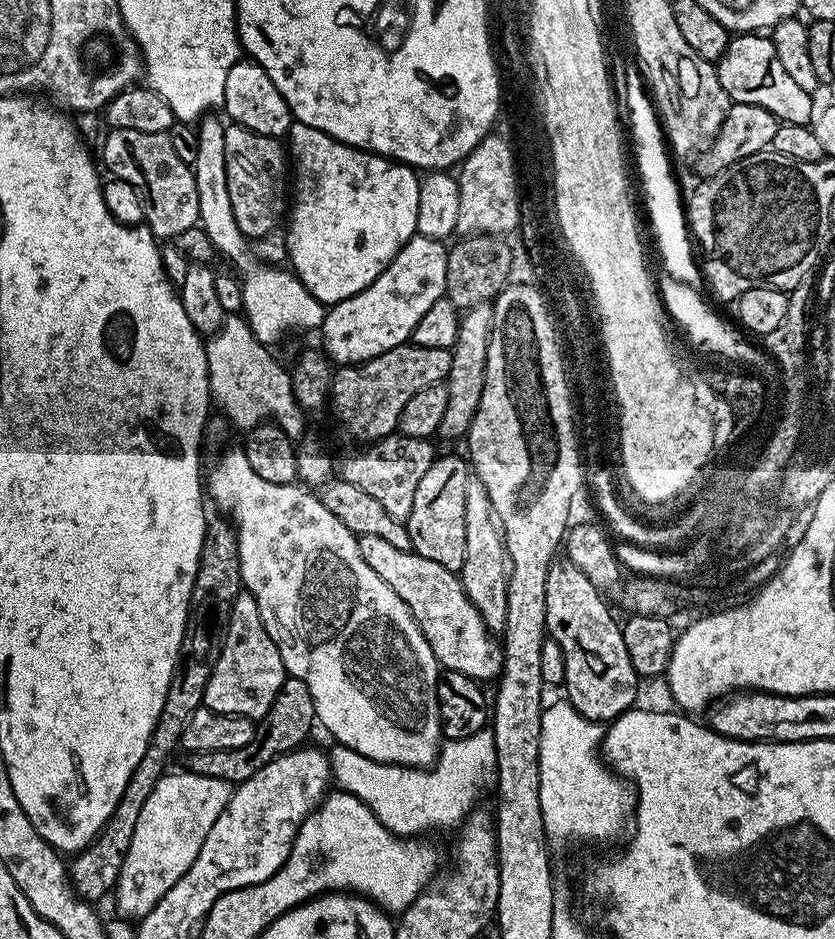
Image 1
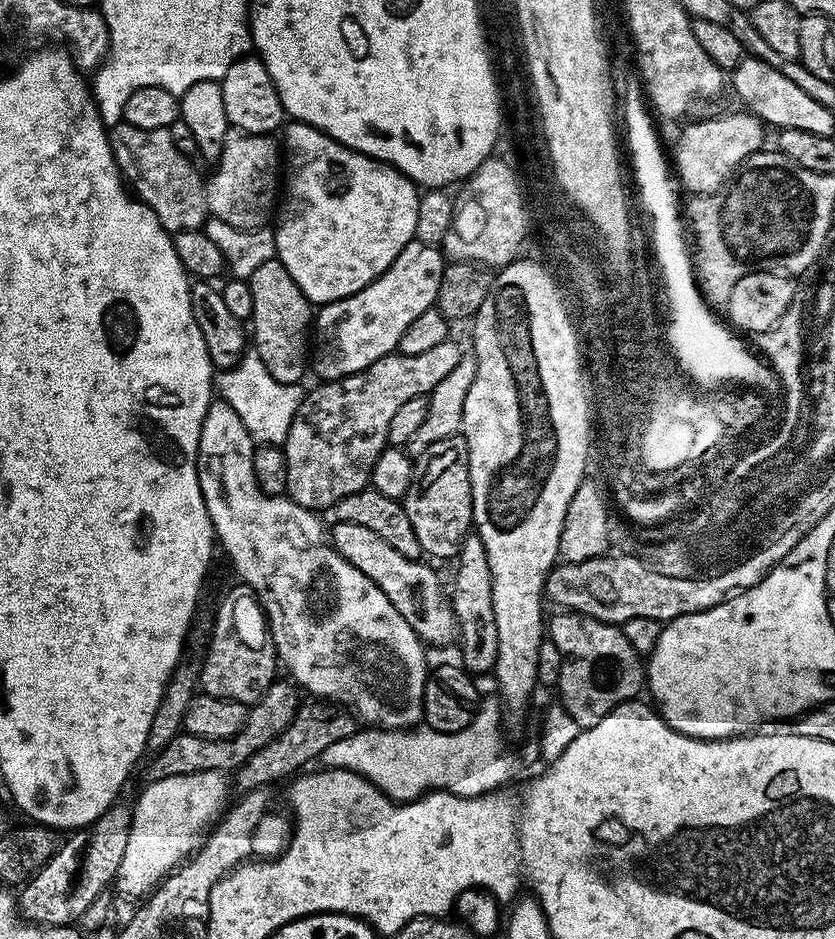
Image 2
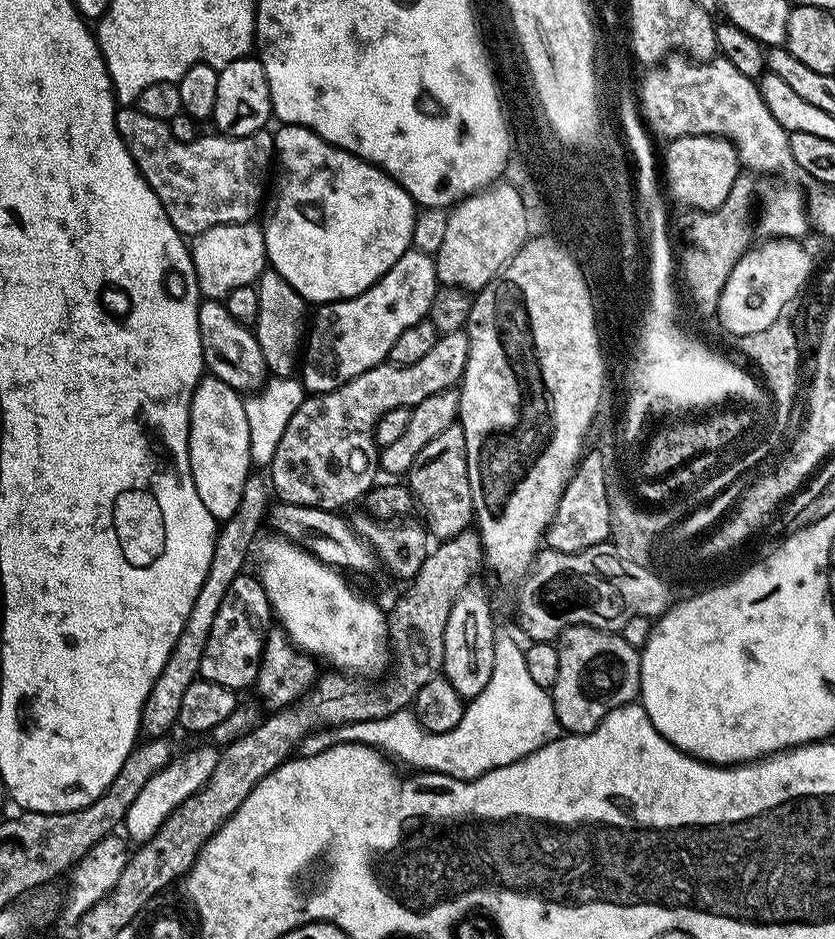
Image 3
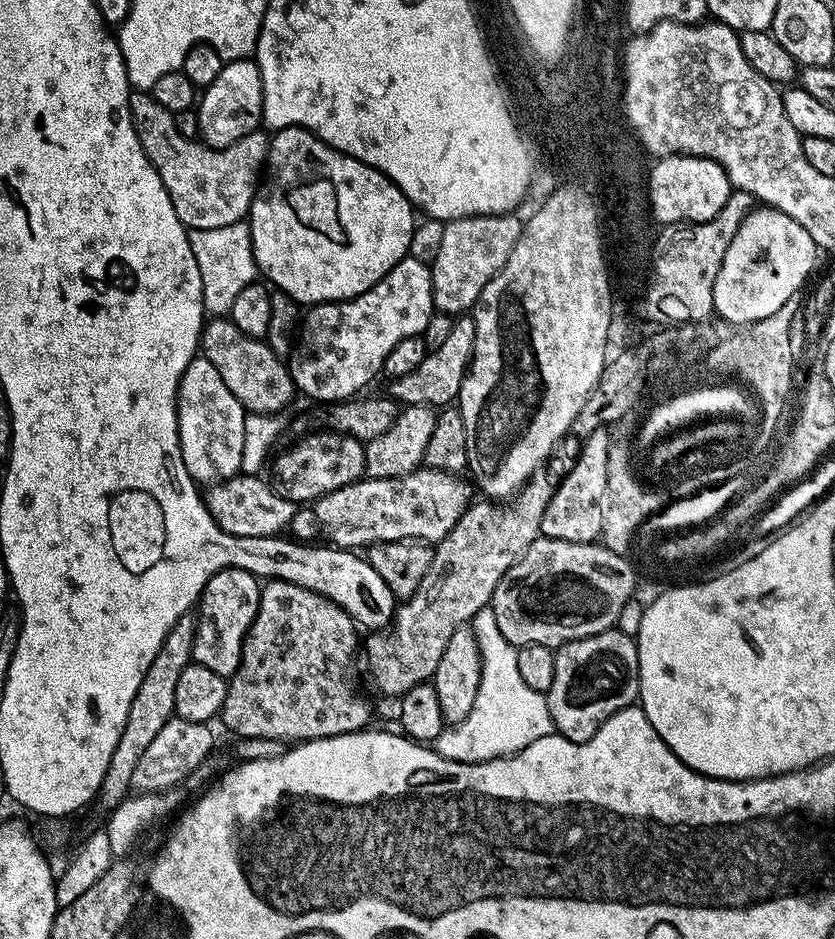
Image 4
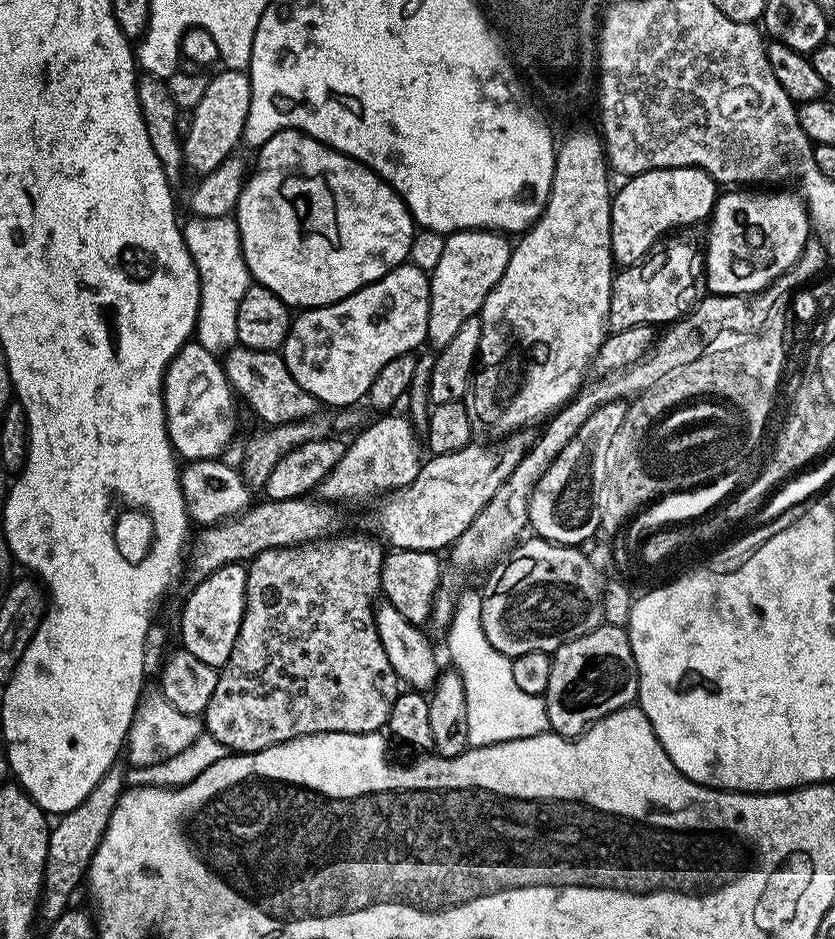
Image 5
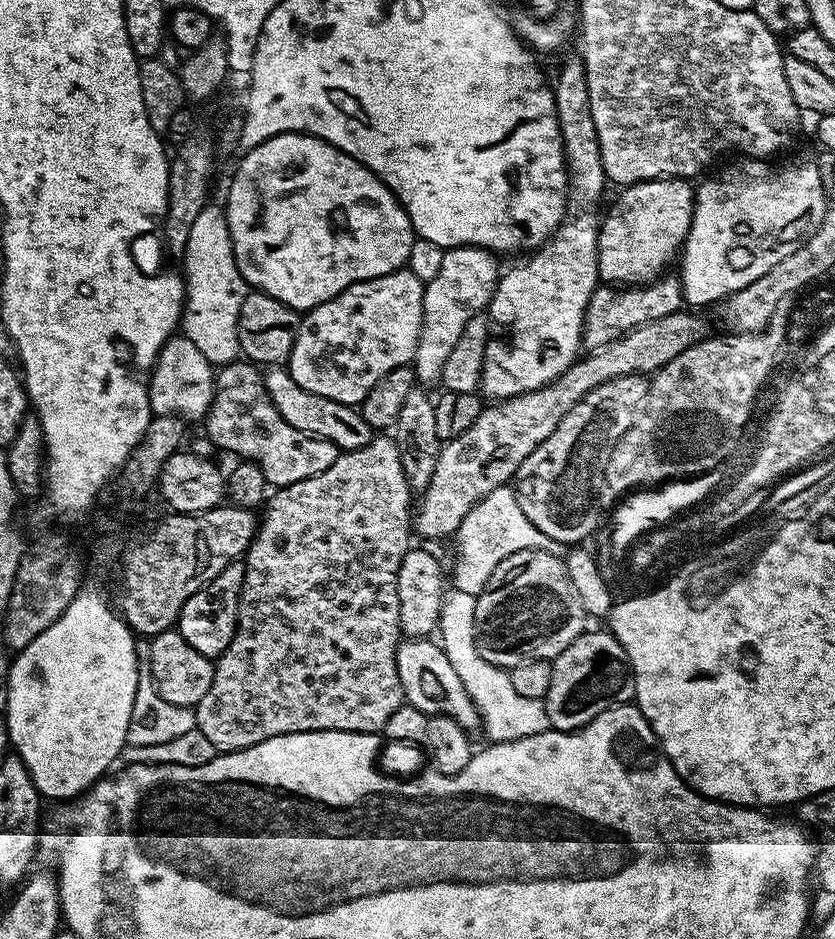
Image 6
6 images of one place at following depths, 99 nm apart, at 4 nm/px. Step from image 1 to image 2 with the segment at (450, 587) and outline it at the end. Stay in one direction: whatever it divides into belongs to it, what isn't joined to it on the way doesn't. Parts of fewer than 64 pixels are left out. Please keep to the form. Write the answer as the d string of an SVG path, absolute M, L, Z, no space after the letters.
M336 522L333 525L330 528L330 539L338 554L342 554L342 558L346 558L350 566L362 570L362 574L366 574L366 578L370 578L370 582L374 582L374 586L378 586L378 590L382 590L386 598L390 598L394 610L398 610L398 614L402 614L406 622L410 622L425 645L448 644L457 639L452 601L445 585L444 588L440 585L431 563L411 560L398 554L394 546L389 546L380 535L374 534L374 530L369 530L358 522Z

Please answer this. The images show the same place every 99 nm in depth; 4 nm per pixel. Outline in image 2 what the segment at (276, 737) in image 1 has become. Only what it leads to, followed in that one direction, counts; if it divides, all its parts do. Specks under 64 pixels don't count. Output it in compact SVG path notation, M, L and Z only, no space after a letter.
M283 679L273 680L271 686L260 695L259 700L249 707L244 729L238 734L234 734L232 739L198 738L194 734L181 731L180 735L175 736L170 742L166 742L166 746L153 755L156 757L153 758L152 765L148 768L147 779L149 781L161 780L195 772L235 773L236 769L241 768L262 746L266 746L282 730L288 728L294 714L300 709L302 696L297 685Z

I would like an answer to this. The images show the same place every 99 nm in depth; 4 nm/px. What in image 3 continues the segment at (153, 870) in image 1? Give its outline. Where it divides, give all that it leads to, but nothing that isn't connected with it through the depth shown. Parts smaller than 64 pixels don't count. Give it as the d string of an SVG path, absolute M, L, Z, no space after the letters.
M215 747L212 748L192 748L181 756L180 753L173 755L171 762L142 786L142 792L138 798L134 798L134 806L130 806L123 823L123 827L128 828L136 842L149 840L179 804L186 802L186 798L195 796L204 787L210 774L214 774L214 766L218 766L220 757L220 752Z

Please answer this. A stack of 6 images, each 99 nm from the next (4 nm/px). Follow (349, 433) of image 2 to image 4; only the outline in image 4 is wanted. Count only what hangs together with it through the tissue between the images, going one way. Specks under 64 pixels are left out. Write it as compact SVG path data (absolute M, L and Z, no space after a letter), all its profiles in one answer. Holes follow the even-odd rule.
M464 314L453 323L450 335L438 350L429 352L418 366L418 370L410 370L410 374L402 374L402 378L391 381L386 388L387 395L401 405L426 404L429 406L448 406L459 397L464 375L470 370L476 323L471 315ZM316 430L299 437L295 443L289 452L284 452L277 458L276 465L272 468L272 476L270 475L272 489L283 500L311 502L342 486L353 484L365 475L364 444L352 436Z

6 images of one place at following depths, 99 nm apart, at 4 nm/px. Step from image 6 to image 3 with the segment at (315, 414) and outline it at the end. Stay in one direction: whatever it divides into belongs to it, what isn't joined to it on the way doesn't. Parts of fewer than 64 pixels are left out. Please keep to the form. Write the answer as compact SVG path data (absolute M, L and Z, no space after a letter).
M201 299L198 306L198 334L202 342L205 369L226 386L241 394L252 394L263 388L270 373L262 358L262 349L256 341L255 331L240 324L226 310L223 299Z

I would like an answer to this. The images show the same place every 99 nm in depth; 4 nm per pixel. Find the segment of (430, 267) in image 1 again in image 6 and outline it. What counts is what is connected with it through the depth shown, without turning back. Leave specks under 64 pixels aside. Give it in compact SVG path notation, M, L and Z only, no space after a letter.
M407 270L391 272L373 280L359 280L318 307L307 309L286 365L294 382L298 382L302 390L310 390L310 394L322 394L322 398L343 404L360 405L366 394L370 394L374 382L398 366L411 365L418 346L418 334L422 330L424 285L425 281L414 278L414 274Z

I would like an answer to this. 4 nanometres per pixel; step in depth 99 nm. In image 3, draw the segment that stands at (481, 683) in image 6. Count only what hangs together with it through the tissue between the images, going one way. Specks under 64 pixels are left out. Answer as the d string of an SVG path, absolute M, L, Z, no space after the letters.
M498 630L495 634L494 673L491 674L486 689L480 691L475 699L465 705L462 720L458 722L454 730L428 732L420 725L418 718L411 711L405 710L377 720L341 724L338 729L338 735L340 735L338 740L341 744L369 744L371 748L383 752L397 765L405 764L408 767L405 769L408 770L441 772L450 774L459 780L476 780L484 772L524 759L540 749L542 745L557 739L561 732L551 693L538 686L527 672L524 648L504 630Z

